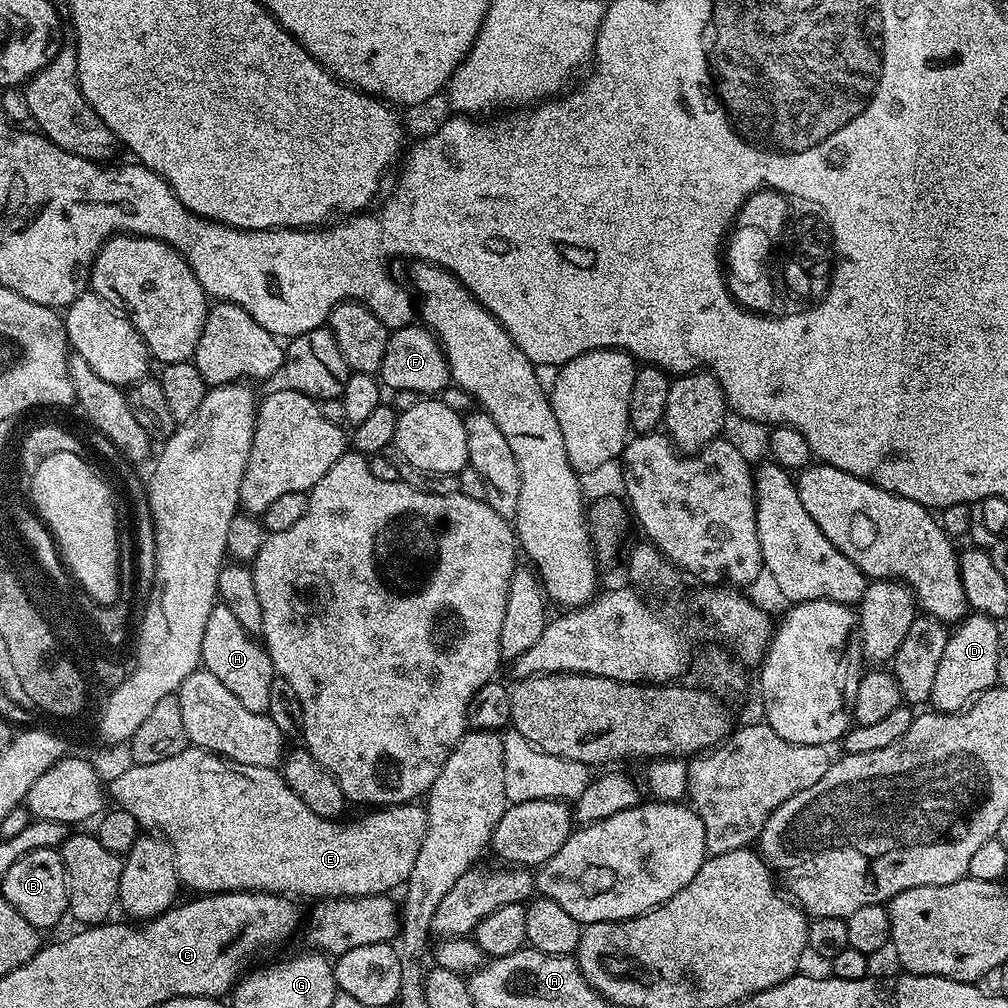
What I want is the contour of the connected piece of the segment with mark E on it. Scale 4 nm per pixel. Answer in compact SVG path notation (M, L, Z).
M189 746L182 750L182 754L174 754L174 758L165 758L163 762L150 762L149 764L133 764L132 768L126 770L124 774L119 775L118 778L107 781L106 792L110 797L111 803L117 809L132 814L137 820L139 827L144 830L155 830L163 839L167 840L168 845L172 847L172 852L176 856L176 874L180 878L180 883L186 889L193 888L193 893L196 894L211 894L213 892L275 892L277 894L287 894L289 897L297 898L296 896L316 896L315 898L347 898L350 896L379 896L381 894L391 893L391 888L396 888L405 883L408 875L414 867L414 862L418 859L418 850L422 849L423 836L427 830L427 814L425 809L419 803L413 802L410 804L394 804L385 807L383 810L372 810L369 816L364 816L361 820L356 820L353 824L340 824L344 822L337 822L336 820L327 820L318 814L314 814L314 810L310 810L310 806L306 806L306 802L302 802L302 798L298 798L298 794L294 794L294 790L290 790L290 786L285 784L284 777L277 769L263 768L262 766L246 766L245 764L234 764L230 760L225 760L223 756L216 756L212 752L208 752L204 748L197 748Z

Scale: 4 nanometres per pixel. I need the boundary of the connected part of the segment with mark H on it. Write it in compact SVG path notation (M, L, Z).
M217 603L210 610L210 618L206 618L206 634L202 634L202 654L200 662L203 671L214 674L242 706L251 712L267 713L270 706L270 682L276 674L276 668L272 665L272 659L268 657L268 650L257 637L251 636L246 630L242 630L238 618L226 610L226 606Z

